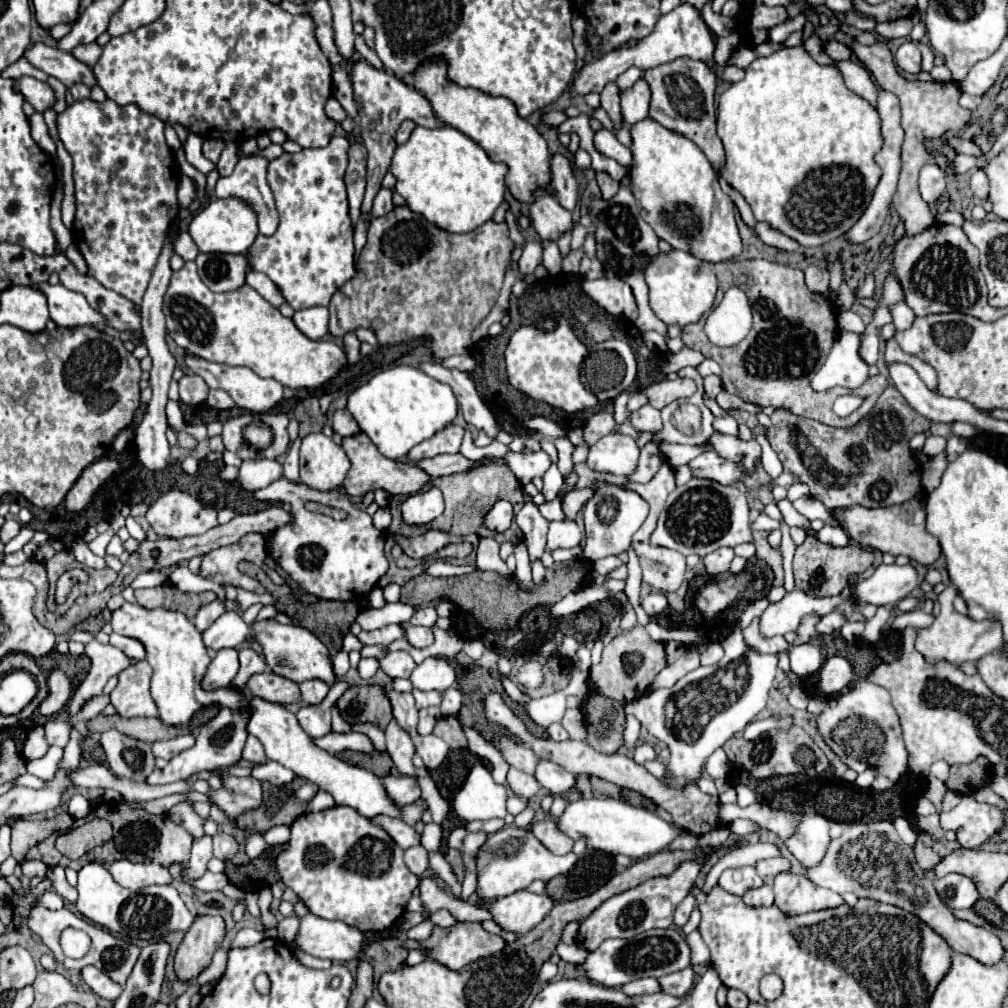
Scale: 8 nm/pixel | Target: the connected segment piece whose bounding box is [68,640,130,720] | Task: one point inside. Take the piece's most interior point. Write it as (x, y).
(106, 661)

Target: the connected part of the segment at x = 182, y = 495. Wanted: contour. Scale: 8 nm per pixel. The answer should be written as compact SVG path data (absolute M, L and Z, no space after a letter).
M168 490L156 498L146 512L146 520L162 538L198 536L218 524L214 506L182 490Z

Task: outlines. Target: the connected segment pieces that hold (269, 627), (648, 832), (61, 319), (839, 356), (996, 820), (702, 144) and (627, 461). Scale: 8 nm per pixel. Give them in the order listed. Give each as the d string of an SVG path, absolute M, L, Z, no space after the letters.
M270 618L252 622L250 630L252 630L254 642L258 642L260 648L262 648L268 672L284 676L284 678L288 678L296 684L300 684L304 680L314 680L314 678L320 678L326 684L336 682L328 648L310 630L294 626L294 624L280 624L280 622L270 620Z
M592 798L592 800L578 800L568 804L566 812L558 820L558 828L564 834L568 834L572 840L578 838L586 840L586 844L592 846L594 850L608 854L624 854L636 860L666 850L670 842L678 834L682 834L682 830L676 824L666 822L654 812L614 798Z
M32 284L34 290L40 290L46 300L48 300L48 308L52 314L52 320L58 326L98 326L104 322L104 318L100 318L100 314L96 314L96 310L92 310L86 302L86 298L82 294L76 294L68 288L64 288L62 284Z
M840 332L828 360L814 374L810 386L816 392L824 392L836 386L854 390L868 380L868 364L860 362L860 338L854 332Z
M964 794L956 808L940 814L940 826L954 830L962 848L978 848L1002 828L1004 816L1004 810L978 802L972 794Z
M678 58L668 64L660 64L656 68L644 70L642 78L648 82L652 100L648 116L668 128L670 132L682 134L692 140L712 162L716 170L722 168L724 162L724 148L716 134L716 108L714 108L714 90L716 90L716 76L704 62Z
M612 432L602 436L590 448L586 464L598 472L630 476L638 466L638 454L640 454L640 448L634 438L620 432Z

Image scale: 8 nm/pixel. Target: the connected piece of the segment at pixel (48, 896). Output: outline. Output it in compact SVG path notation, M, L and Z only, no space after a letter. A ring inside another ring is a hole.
M46 890L42 896L38 896L38 898L32 900L32 906L36 906L36 904L40 904L40 906L44 906L48 910L60 910L64 906L64 900L54 890Z

